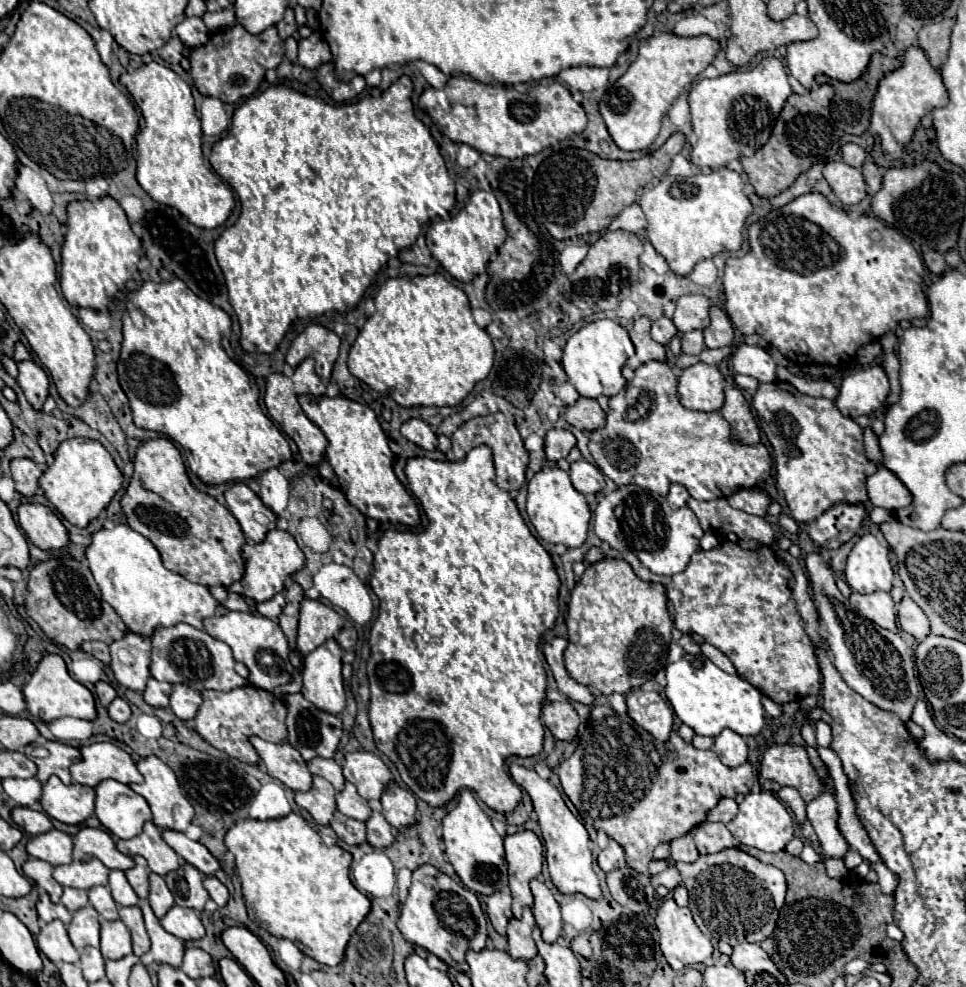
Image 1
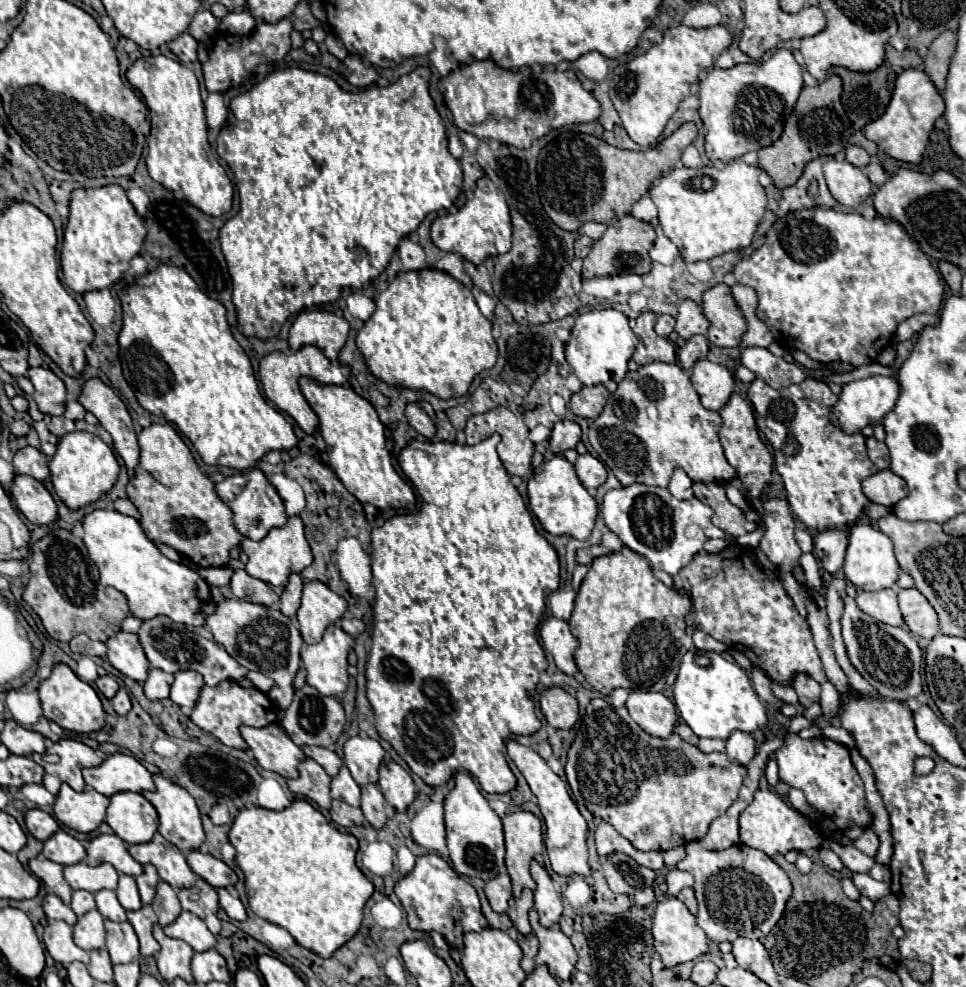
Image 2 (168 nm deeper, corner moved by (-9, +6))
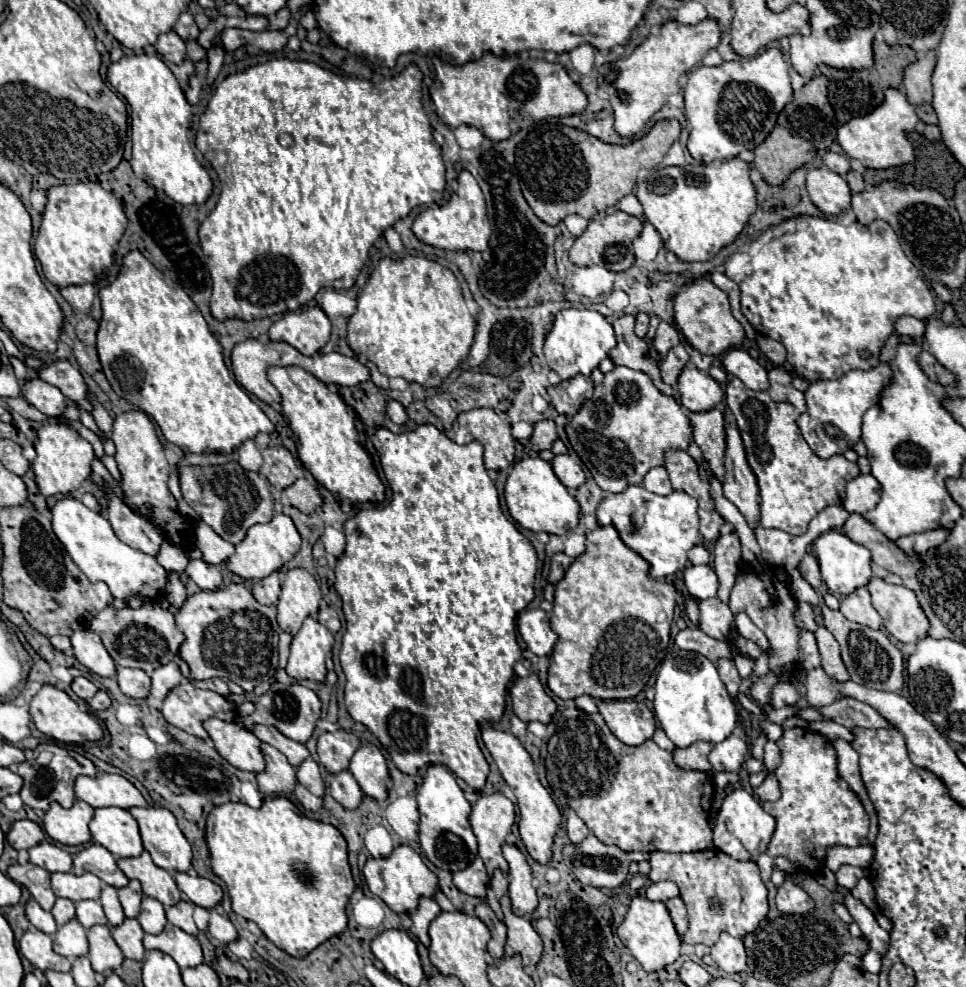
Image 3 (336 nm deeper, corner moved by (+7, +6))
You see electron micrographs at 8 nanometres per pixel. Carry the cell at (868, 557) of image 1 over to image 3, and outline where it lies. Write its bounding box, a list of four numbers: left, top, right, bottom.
[814,530,872,596]

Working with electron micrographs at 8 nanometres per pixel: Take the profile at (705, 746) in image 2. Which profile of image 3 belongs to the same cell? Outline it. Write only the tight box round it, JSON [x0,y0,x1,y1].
[674,742,712,772]

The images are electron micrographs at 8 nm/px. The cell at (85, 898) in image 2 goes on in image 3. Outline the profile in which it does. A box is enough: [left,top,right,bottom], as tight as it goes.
[52,898,76,926]

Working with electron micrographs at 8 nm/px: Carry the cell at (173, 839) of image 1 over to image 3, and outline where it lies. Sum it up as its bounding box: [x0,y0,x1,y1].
[172,872,222,908]

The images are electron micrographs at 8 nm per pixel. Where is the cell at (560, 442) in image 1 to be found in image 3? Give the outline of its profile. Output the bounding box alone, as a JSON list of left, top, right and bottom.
[532,420,558,452]

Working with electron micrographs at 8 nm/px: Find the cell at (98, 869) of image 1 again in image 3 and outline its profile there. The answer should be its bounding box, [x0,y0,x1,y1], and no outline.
[52,872,102,902]

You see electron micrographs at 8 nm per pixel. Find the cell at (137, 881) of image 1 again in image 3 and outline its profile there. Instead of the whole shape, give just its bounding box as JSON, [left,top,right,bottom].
[118,880,142,918]

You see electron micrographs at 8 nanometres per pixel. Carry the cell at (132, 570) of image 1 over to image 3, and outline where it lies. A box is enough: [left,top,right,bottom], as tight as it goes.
[52,498,168,604]

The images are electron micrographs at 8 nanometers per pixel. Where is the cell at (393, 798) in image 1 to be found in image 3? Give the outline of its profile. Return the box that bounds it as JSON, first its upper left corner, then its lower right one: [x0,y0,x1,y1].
[350,744,388,802]

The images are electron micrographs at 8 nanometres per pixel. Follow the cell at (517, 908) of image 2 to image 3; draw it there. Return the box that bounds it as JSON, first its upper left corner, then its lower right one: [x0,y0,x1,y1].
[486,870,508,916]

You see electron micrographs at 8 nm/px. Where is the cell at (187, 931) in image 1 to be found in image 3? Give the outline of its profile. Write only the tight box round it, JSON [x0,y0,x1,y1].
[144,924,202,968]

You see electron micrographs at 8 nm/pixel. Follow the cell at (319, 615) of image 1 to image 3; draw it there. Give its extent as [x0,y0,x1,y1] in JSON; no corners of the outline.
[276,568,322,634]

